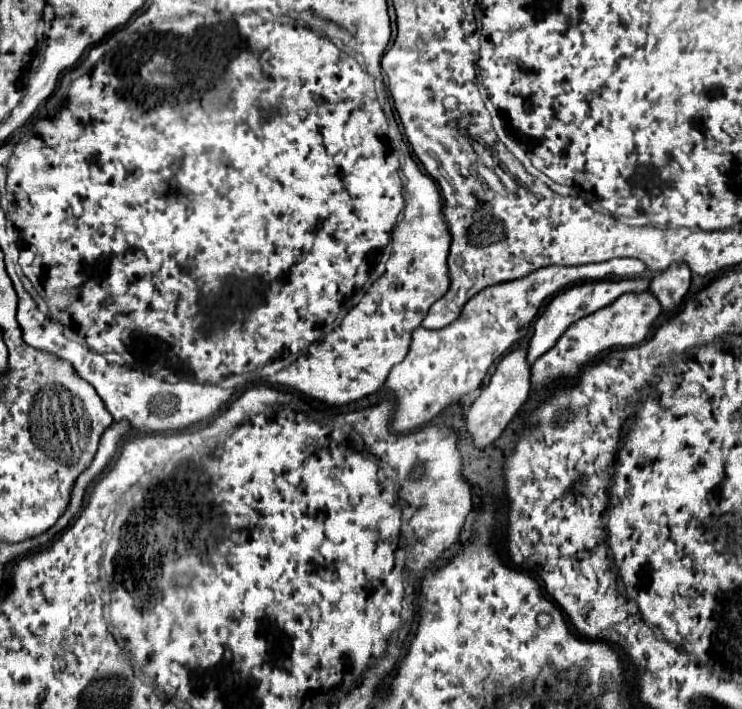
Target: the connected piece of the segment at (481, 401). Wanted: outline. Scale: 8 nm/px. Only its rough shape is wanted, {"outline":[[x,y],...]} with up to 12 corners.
{"outline":[[526,348],[500,360],[466,412],[476,448],[504,432],[530,392]]}

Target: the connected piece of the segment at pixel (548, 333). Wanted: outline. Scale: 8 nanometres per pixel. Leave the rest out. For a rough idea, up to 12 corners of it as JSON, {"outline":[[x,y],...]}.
{"outline":[[648,278],[582,282],[552,298],[534,324],[528,362],[548,352],[576,320]]}

